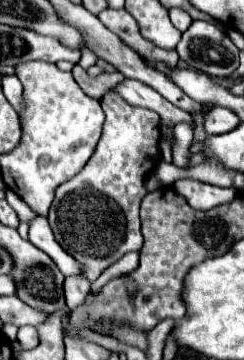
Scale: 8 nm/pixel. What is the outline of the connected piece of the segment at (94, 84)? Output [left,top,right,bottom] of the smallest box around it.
[72,65,125,99]

